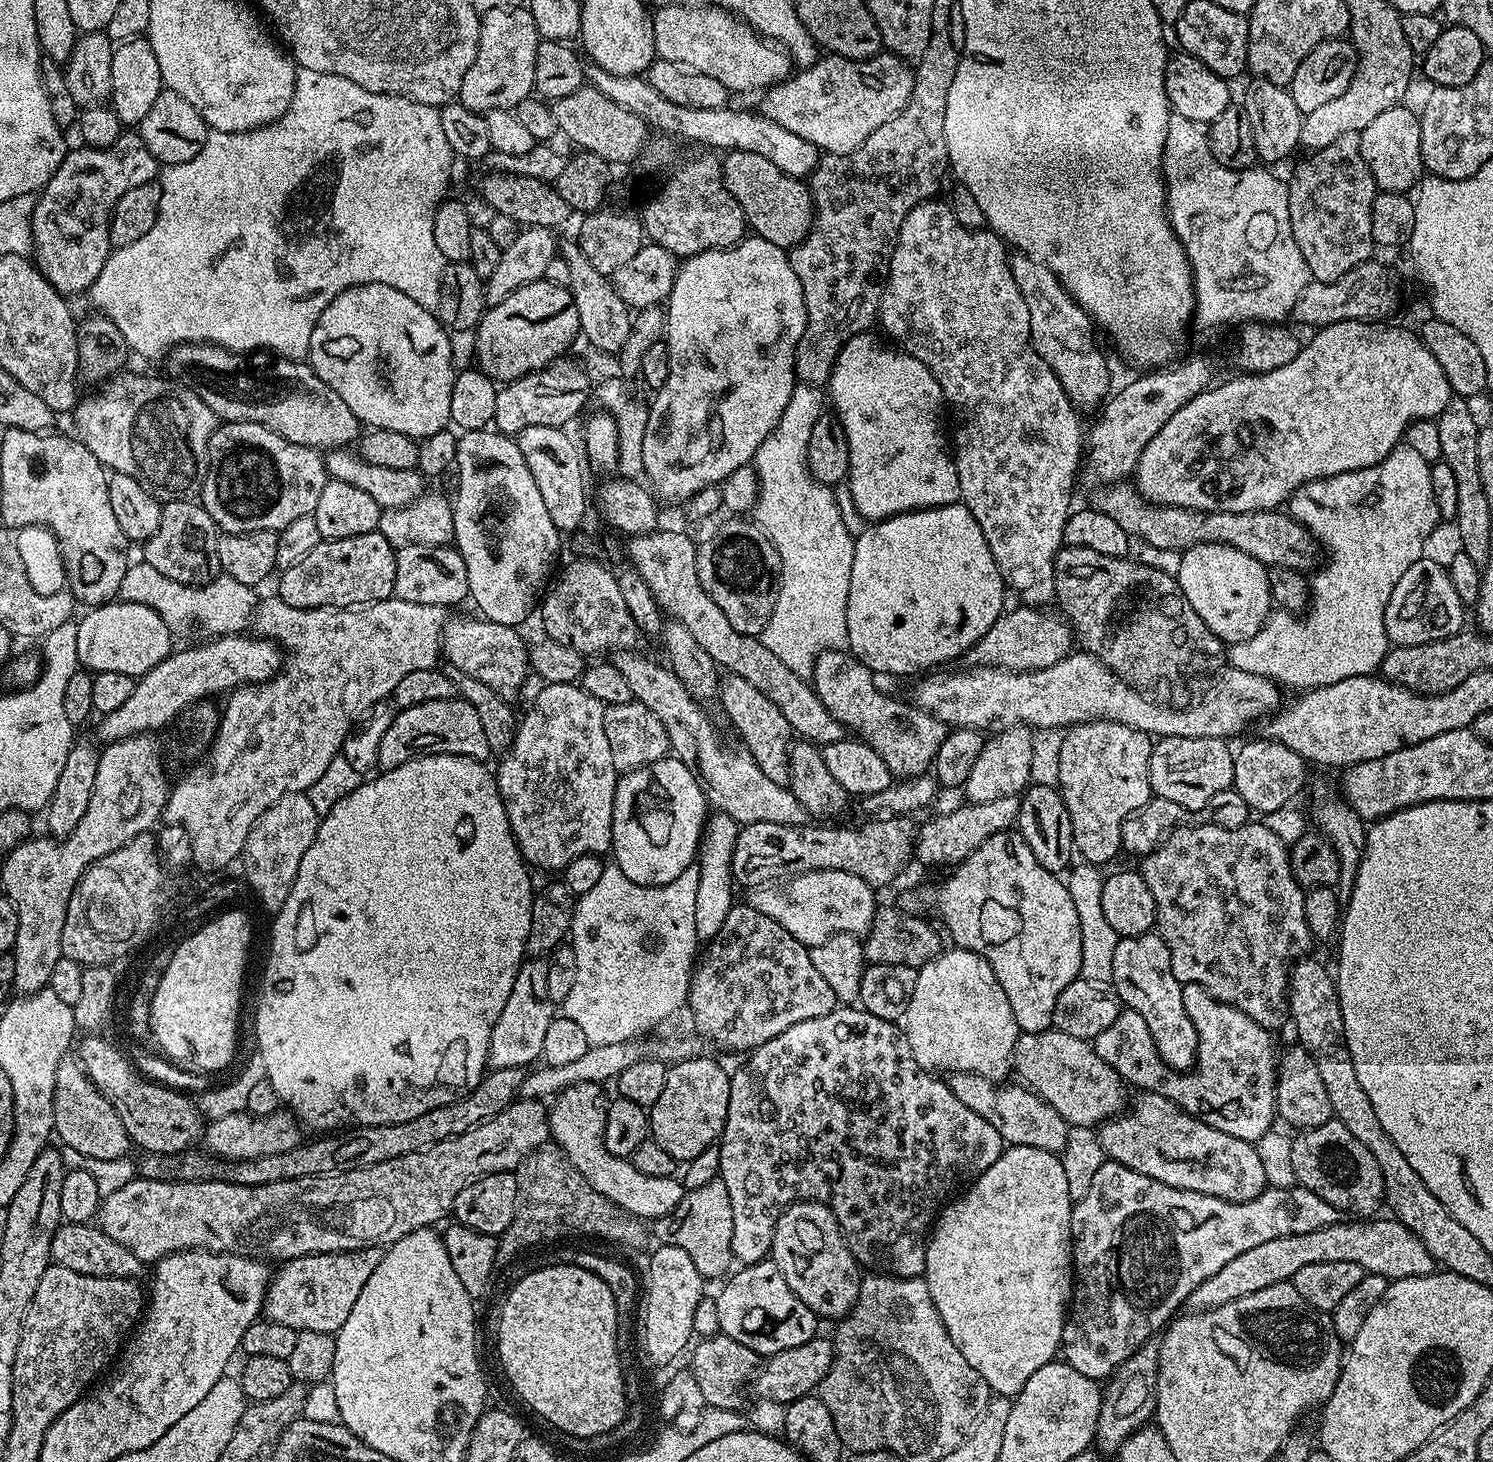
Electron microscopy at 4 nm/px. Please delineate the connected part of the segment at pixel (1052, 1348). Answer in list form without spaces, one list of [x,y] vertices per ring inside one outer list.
[[[1013,1144],[1005,1147],[1004,1151],[1000,1153],[1000,1157],[981,1176],[975,1177],[955,1199],[943,1205],[942,1211],[937,1215],[930,1229],[926,1266],[922,1279],[930,1290],[930,1298],[938,1310],[954,1346],[958,1346],[958,1350],[962,1350],[962,1358],[966,1358],[966,1362],[970,1362],[970,1366],[974,1366],[974,1370],[978,1370],[978,1374],[982,1374],[982,1378],[988,1383],[989,1389],[995,1395],[1015,1398],[1022,1390],[1022,1386],[1026,1386],[1030,1374],[1034,1374],[1034,1370],[1057,1359],[1060,1352],[1060,1339],[1074,1287],[1072,1231],[1070,1230],[1073,1203],[1070,1185],[1066,1183],[1066,1170],[1062,1170],[1062,1162],[1057,1153],[1047,1152],[1034,1146]]]

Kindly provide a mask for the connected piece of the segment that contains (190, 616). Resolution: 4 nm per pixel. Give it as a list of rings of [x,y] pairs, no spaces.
[[[132,562],[122,578],[119,599],[133,600],[135,604],[145,604],[153,608],[158,615],[164,617],[173,637],[180,638],[183,632],[195,624],[212,632],[208,634],[213,637],[218,637],[243,633],[251,625],[258,603],[256,592],[257,589],[253,585],[243,584],[223,574],[218,574],[208,584],[197,586],[174,582],[174,578],[166,578],[166,574],[154,570],[154,566]]]

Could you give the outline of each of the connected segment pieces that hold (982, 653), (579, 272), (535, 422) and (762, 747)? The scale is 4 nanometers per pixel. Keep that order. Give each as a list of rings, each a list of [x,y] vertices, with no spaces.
[[[1016,606],[1013,612],[1005,611],[994,622],[994,626],[986,630],[984,637],[966,653],[967,663],[982,668],[1005,668],[1011,672],[1033,672],[1046,666],[1054,666],[1059,660],[1065,660],[1074,648],[1072,626],[1063,615],[1048,611],[1052,610],[1045,610],[1040,606]]]
[[[561,243],[558,255],[566,258],[566,266],[570,270],[570,286],[568,291],[574,298],[574,306],[578,306],[578,322],[580,334],[590,338],[590,342],[600,350],[619,353],[622,346],[626,346],[626,338],[630,338],[633,313],[628,304],[618,298],[616,288],[611,279],[594,270],[594,265],[582,254],[579,243]]]
[[[561,358],[537,372],[507,381],[497,391],[494,428],[505,434],[519,434],[526,426],[564,428],[583,410],[587,400],[590,383],[583,365],[572,358]]]
[[[728,674],[721,679],[720,691],[718,693],[718,704],[724,707],[730,723],[736,727],[739,743],[743,744],[746,750],[758,762],[762,774],[770,778],[770,782],[778,782],[787,785],[788,782],[788,754],[790,745],[794,740],[792,728],[786,722],[782,710],[762,694],[762,690],[754,690],[746,678]]]

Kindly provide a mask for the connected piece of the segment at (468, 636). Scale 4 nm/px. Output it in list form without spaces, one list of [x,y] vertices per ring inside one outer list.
[[[472,616],[445,619],[442,637],[443,659],[448,664],[458,666],[462,674],[470,674],[470,678],[486,682],[486,686],[490,686],[490,690],[494,690],[494,694],[498,694],[502,699],[515,701],[520,696],[523,680],[530,673],[529,645],[524,645],[523,638],[516,633],[519,631],[513,625],[499,624]]]

